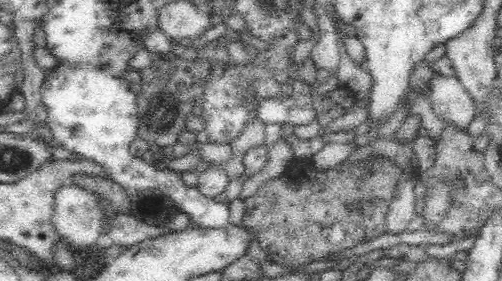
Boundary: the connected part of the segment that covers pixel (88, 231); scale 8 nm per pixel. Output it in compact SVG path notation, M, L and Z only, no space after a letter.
M77 182L63 184L54 195L54 213L52 224L68 245L86 247L95 245L101 235L102 214L98 207L96 194L78 186Z

